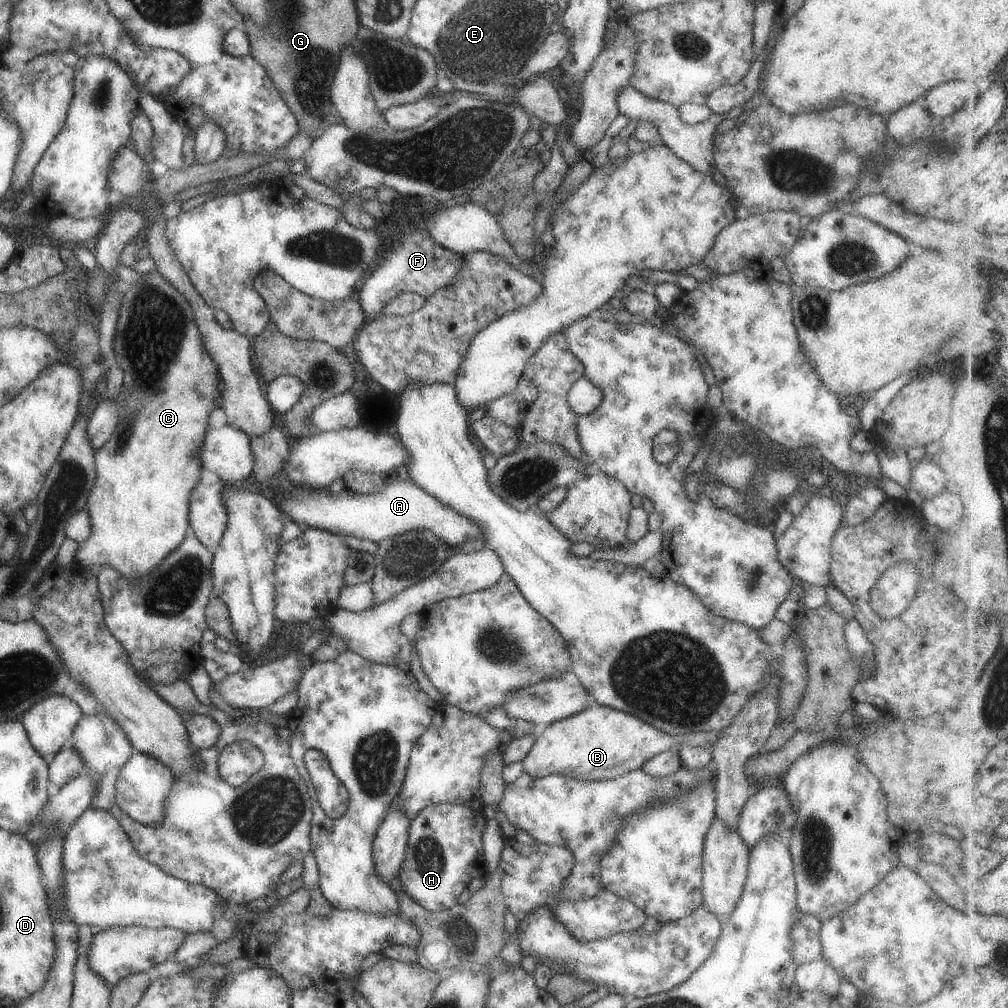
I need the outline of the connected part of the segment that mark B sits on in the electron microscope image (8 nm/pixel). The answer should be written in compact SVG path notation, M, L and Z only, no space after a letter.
M594 703L577 714L548 724L535 737L520 763L522 772L534 777L555 773L580 781L608 781L639 769L646 760L667 749L679 750L690 746L711 750L717 735L713 731L672 735L656 729L631 713Z

